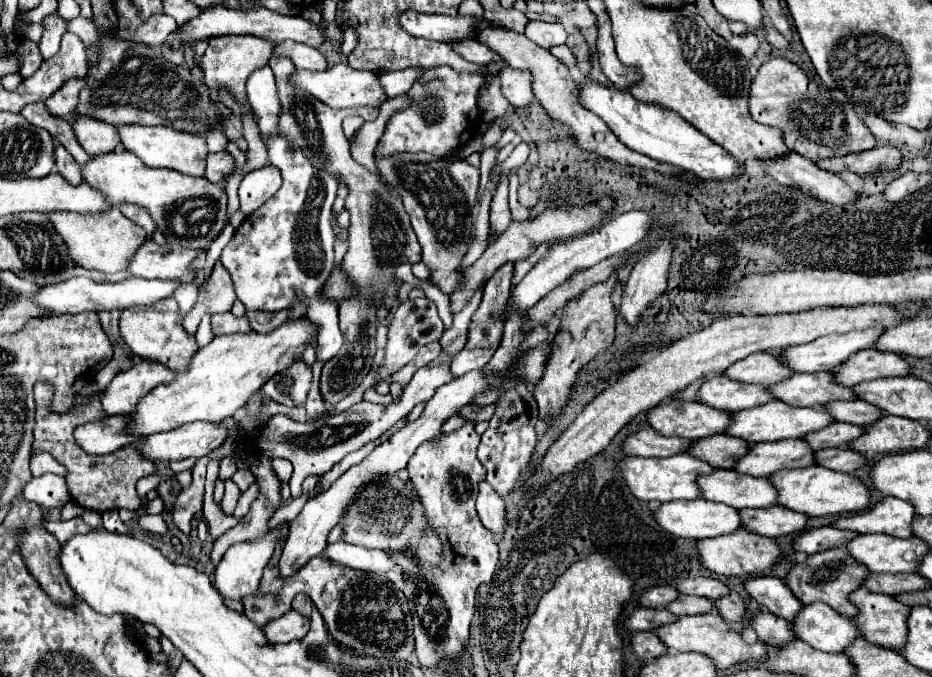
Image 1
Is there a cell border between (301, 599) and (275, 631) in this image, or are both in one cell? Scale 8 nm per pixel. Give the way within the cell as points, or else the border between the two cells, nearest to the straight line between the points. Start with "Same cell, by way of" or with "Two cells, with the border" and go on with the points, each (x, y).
Two cells, with the border (291, 609), (295, 610), (296, 612), (299, 612), (300, 614), (302, 614), (302, 616), (305, 616), (305, 618), (310, 618)

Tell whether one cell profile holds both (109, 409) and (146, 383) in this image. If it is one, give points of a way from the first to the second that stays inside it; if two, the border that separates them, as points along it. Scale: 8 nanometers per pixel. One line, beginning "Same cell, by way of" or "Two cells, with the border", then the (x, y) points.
Same cell, by way of (145, 376)

